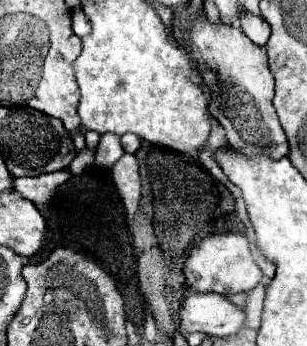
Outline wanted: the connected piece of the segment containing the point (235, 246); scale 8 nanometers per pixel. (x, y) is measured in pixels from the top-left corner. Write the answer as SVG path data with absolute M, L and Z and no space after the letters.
M210 234L202 242L198 242L186 258L184 266L184 286L194 292L216 292L216 294L238 294L252 290L262 278L260 268L254 264L248 240L244 234Z

